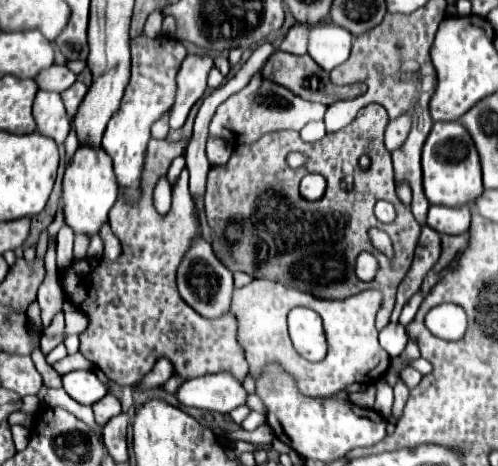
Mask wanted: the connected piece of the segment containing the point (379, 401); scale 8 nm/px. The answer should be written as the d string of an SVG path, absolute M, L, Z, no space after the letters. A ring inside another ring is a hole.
M382 376L382 378L376 382L376 404L374 404L374 410L386 418L386 416L390 414L393 401L393 388L386 382L386 376Z

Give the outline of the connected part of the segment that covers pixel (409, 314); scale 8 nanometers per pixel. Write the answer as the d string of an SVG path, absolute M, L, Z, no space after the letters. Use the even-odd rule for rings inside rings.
M418 292L418 294L414 294L412 300L404 306L404 310L402 310L402 314L400 314L399 318L399 322L402 326L408 326L408 324L413 320L416 315L416 310L418 310L418 306L420 306L420 302L422 302L422 294Z

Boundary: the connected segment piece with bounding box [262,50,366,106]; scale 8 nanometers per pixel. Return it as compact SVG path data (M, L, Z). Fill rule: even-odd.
M278 50L274 56L268 58L268 62L262 66L262 74L270 80L274 80L276 84L282 84L286 86L288 90L292 90L296 96L304 98L304 100L310 100L310 102L320 102L320 104L326 104L330 106L332 102L338 102L338 100L350 100L350 98L356 98L360 94L366 92L366 86L364 84L350 84L350 86L336 86L332 80L330 80L330 74L326 70L322 70L308 54L304 56L294 56L294 54L288 54L288 52L282 52Z

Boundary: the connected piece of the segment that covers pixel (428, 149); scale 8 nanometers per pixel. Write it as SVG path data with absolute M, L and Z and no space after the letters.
M434 122L422 148L424 194L430 204L464 206L482 194L482 170L472 136L460 122Z

